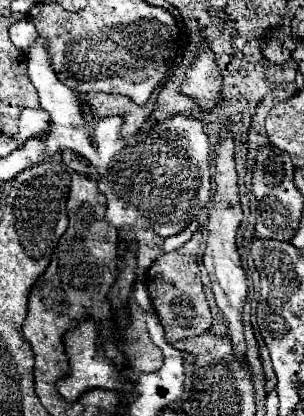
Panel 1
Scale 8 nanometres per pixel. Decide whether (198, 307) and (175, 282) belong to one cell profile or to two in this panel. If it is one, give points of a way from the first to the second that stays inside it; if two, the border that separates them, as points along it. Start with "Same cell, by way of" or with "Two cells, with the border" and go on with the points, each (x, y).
Same cell, by way of (190, 292)

